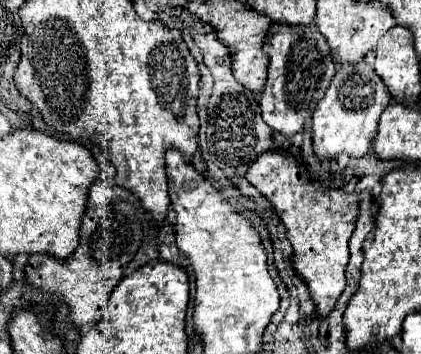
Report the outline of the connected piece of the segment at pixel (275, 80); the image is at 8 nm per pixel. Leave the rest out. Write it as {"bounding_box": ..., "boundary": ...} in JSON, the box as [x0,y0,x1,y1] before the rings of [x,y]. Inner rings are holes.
{"bounding_box":[260,23,334,137],"boundary":[[[272,23],[264,51],[270,55],[270,67],[268,81],[260,95],[262,119],[278,133],[292,137],[306,127],[306,121],[312,117],[312,111],[324,97],[324,91],[334,77],[334,59],[324,35],[314,23],[302,27]]]}

